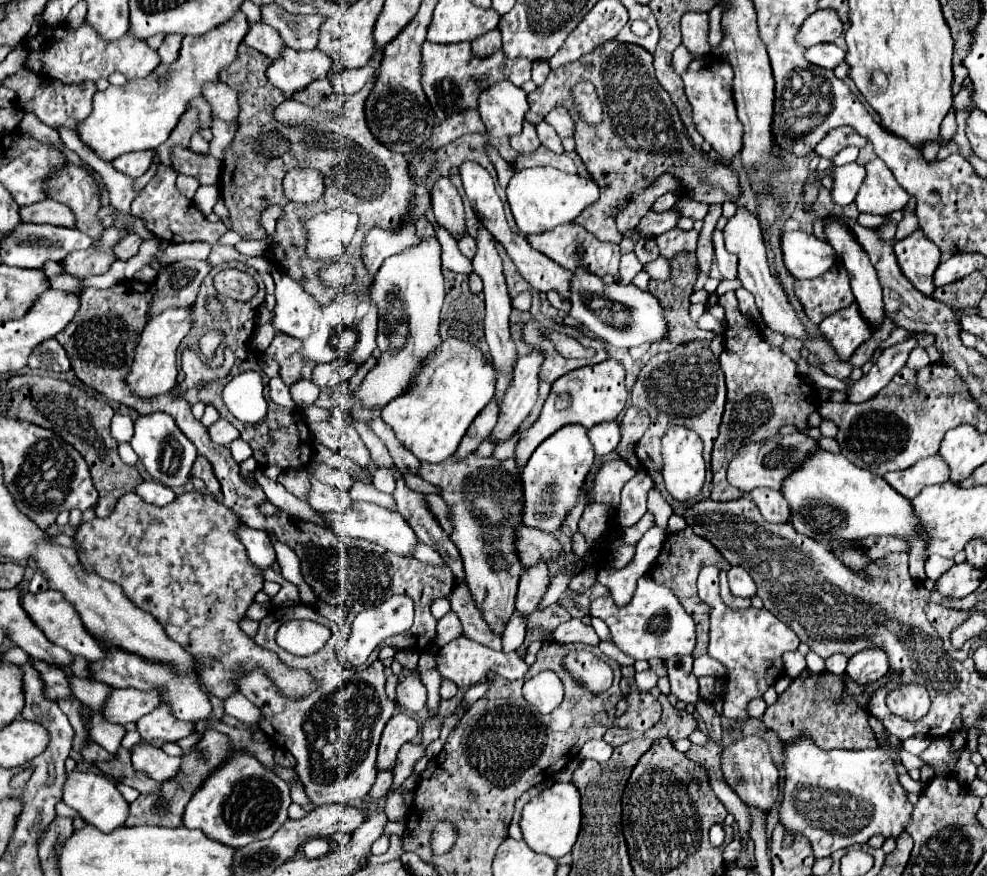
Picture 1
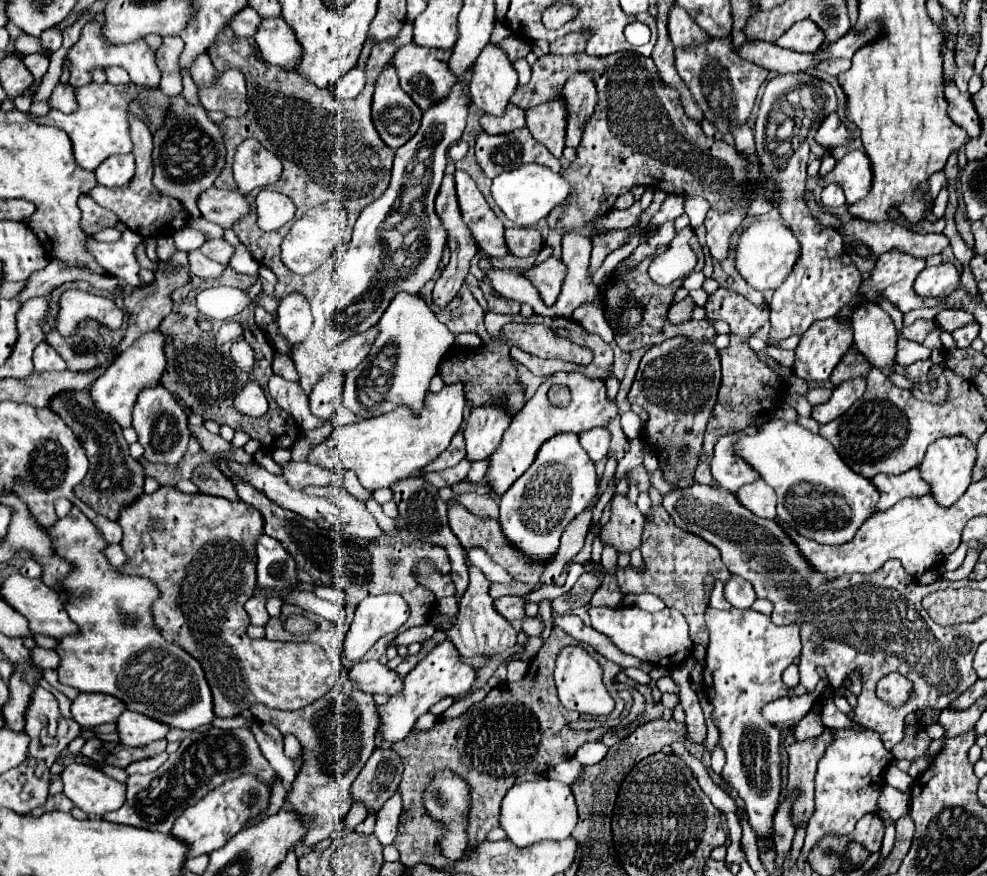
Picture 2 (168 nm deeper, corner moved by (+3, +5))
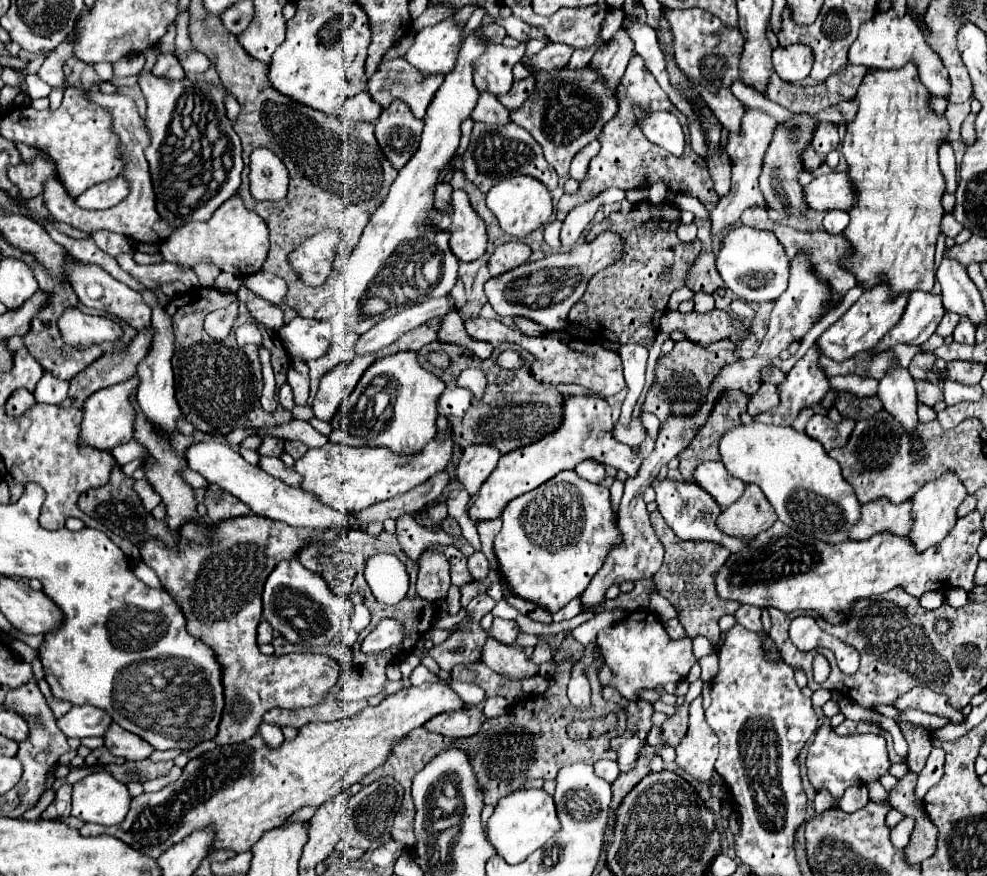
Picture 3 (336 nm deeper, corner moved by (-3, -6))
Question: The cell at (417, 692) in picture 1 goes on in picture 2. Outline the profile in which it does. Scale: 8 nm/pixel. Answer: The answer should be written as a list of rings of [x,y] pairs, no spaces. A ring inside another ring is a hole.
[[[366,660],[354,664],[350,676],[360,684],[360,688],[364,688],[364,692],[372,692],[372,694],[396,696],[404,688],[400,674],[380,664],[378,660]]]

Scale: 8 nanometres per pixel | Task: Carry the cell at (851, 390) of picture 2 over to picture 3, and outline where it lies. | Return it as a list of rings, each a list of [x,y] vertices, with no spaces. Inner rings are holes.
[[[816,413],[806,425],[806,435],[820,441],[822,447],[826,451],[830,451],[830,449],[836,449],[836,447],[844,447],[848,443],[852,429],[854,429],[854,421],[850,421],[850,419],[844,419],[842,423],[836,425],[828,419],[828,415]]]

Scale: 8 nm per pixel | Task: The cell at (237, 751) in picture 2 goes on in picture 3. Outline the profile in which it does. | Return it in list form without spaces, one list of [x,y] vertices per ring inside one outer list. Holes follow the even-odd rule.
[[[424,683],[420,687],[408,687],[394,695],[388,695],[376,707],[366,705],[354,717],[338,719],[332,723],[306,723],[304,727],[298,729],[298,737],[290,741],[284,739],[284,743],[278,749],[270,749],[260,735],[256,735],[254,739],[248,739],[246,743],[238,743],[234,747],[216,747],[198,759],[190,759],[188,765],[184,767],[182,777],[176,783],[170,783],[158,793],[142,793],[134,797],[130,811],[122,823],[112,825],[112,827],[86,823],[80,829],[80,833],[84,837],[112,835],[124,841],[126,845],[134,847],[142,855],[156,857],[156,855],[162,855],[174,843],[184,841],[190,833],[212,829],[214,841],[208,847],[208,857],[214,851],[234,851],[234,853],[250,851],[250,845],[258,841],[258,837],[266,829],[282,825],[294,811],[298,811],[304,805],[320,807],[324,801],[336,797],[344,787],[358,783],[362,775],[382,765],[394,741],[406,737],[412,729],[424,725],[434,715],[444,713],[444,711],[454,711],[458,707],[464,707],[464,703],[448,685]]]

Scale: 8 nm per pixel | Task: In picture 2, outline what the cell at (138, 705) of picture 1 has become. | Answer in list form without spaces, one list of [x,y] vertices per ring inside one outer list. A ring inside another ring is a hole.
[[[78,694],[72,702],[72,718],[82,728],[96,728],[106,722],[116,722],[126,710],[126,704],[110,694]]]

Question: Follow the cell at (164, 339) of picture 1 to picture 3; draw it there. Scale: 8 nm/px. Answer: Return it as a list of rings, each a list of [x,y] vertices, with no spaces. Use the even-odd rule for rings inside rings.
[[[138,377],[128,379],[126,383],[118,383],[114,387],[106,387],[102,391],[96,391],[90,395],[84,405],[84,417],[78,433],[78,445],[80,447],[92,447],[98,451],[110,451],[120,443],[128,443],[132,439],[132,419],[134,419],[134,409],[130,407],[130,393],[132,389],[138,387]]]

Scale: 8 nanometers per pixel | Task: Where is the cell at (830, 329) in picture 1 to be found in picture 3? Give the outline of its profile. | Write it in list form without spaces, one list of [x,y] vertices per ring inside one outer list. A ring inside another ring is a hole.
[[[814,347],[792,367],[786,379],[778,385],[780,405],[772,407],[760,415],[754,415],[754,421],[776,423],[776,425],[792,425],[798,413],[806,407],[812,407],[822,399],[826,389],[830,389],[826,375],[818,369],[818,351]]]

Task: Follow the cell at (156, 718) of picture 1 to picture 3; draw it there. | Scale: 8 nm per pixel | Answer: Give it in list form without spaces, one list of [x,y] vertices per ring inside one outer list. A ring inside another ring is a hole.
[[[112,723],[104,735],[104,745],[112,755],[124,757],[126,761],[142,761],[154,751],[146,741],[138,739],[138,735],[122,731],[116,723]]]

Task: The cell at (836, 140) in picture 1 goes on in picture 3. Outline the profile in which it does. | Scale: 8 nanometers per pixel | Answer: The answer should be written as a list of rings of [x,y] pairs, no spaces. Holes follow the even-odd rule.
[[[818,123],[818,127],[814,129],[812,135],[812,147],[818,155],[828,155],[830,151],[838,149],[840,145],[840,135],[838,135],[838,127],[832,123]]]

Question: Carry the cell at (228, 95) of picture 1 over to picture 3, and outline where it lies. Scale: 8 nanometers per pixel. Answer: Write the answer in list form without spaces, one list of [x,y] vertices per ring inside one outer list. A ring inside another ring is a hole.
[[[190,51],[186,55],[180,55],[178,61],[184,67],[184,71],[192,71],[192,73],[202,73],[210,67],[210,59],[200,51]]]

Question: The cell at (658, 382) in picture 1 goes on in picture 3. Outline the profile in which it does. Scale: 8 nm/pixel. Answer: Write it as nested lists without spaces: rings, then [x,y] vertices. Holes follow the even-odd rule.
[[[688,339],[678,341],[668,357],[660,357],[656,367],[656,381],[648,391],[642,411],[652,411],[660,421],[668,415],[692,415],[692,411],[698,411],[698,405],[702,405],[702,399],[706,397],[706,391],[714,381],[714,375],[718,375],[718,371],[726,363],[736,359],[738,357],[732,351],[712,353],[704,347],[690,343]]]

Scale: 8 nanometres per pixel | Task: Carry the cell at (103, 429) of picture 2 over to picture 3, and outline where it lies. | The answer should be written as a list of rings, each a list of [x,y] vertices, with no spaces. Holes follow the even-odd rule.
[[[116,465],[114,471],[112,471],[110,483],[106,487],[102,487],[102,489],[94,489],[94,491],[88,491],[86,495],[82,495],[78,505],[86,515],[90,515],[92,519],[104,523],[110,531],[118,533],[120,537],[124,537],[124,539],[128,539],[132,543],[144,543],[144,541],[150,541],[150,539],[160,539],[168,549],[174,549],[176,541],[172,539],[166,523],[152,519],[152,515],[142,507],[138,495],[132,491],[132,483],[134,483],[134,479],[126,477],[120,471],[120,467]]]

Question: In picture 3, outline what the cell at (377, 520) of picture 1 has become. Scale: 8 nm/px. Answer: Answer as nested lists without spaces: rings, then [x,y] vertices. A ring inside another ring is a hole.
[[[213,439],[194,443],[186,449],[186,459],[192,471],[200,473],[208,483],[214,483],[224,491],[232,493],[236,499],[248,505],[254,515],[270,517],[274,521],[284,521],[292,527],[314,527],[314,529],[328,529],[342,523],[354,523],[352,513],[338,513],[338,511],[330,511],[330,507],[322,507],[322,503],[310,499],[310,495],[306,495],[304,491],[298,491],[298,487],[290,487],[280,479],[262,471],[258,465],[246,463],[240,457],[240,453],[226,443]]]

